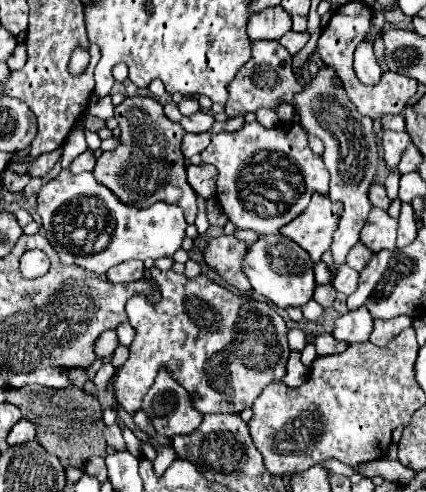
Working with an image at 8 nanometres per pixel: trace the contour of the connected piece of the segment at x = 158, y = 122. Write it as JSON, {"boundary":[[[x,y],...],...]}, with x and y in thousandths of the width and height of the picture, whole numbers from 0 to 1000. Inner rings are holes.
{"boundary":[[[310,195],[296,199],[286,211],[272,215],[268,224],[268,240],[277,244],[277,256],[286,264],[282,280],[286,293],[263,305],[263,309],[244,309],[221,341],[221,358],[230,370],[249,374],[286,411],[296,415],[315,415],[315,419],[352,419],[357,411],[371,407],[390,407],[404,415],[418,415],[432,431],[437,431],[437,451],[451,455],[460,447],[460,390],[446,382],[441,366],[437,366],[437,333],[432,333],[432,317],[423,305],[427,280],[432,280],[432,260],[418,248],[404,248],[399,240],[390,240],[380,215],[357,199],[357,195]]]}

